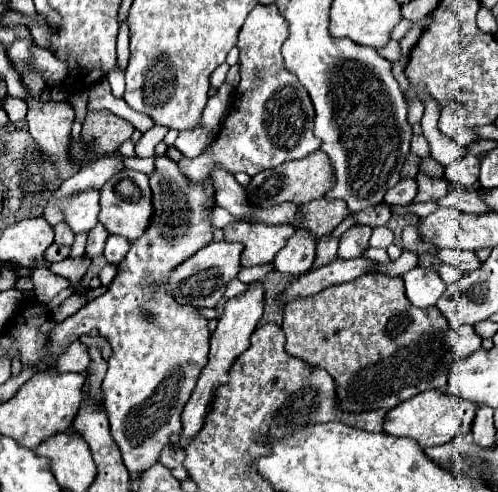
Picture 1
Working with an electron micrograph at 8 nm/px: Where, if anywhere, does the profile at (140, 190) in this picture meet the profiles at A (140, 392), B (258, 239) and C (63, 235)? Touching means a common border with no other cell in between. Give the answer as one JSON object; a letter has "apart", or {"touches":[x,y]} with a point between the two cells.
{"A":{"touches":[153,211]},"B":"apart","C":"apart"}

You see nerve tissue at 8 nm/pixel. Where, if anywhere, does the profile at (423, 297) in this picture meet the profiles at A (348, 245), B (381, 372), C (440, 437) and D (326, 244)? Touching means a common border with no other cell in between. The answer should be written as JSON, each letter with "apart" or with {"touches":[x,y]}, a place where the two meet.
{"A":"apart","B":{"touches":[408,298]},"C":"apart","D":"apart"}

